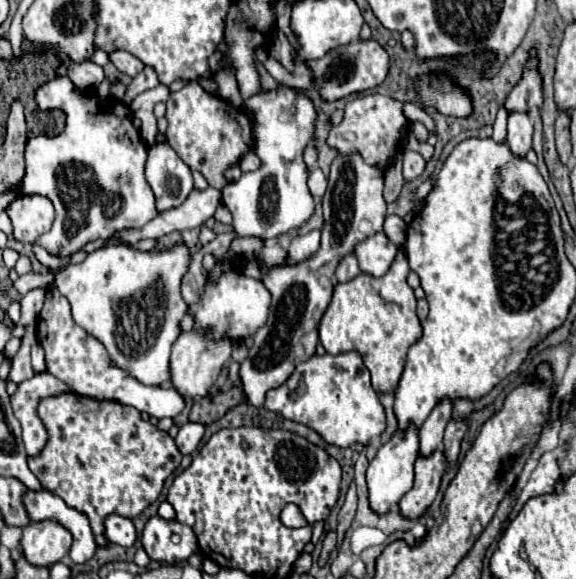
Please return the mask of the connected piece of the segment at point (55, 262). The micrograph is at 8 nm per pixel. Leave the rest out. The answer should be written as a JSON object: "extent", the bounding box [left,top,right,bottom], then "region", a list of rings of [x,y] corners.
{"extent":[33,243,67,269],"region":[[[35,243],[35,247],[33,247],[33,251],[35,251],[37,259],[39,259],[45,267],[53,267],[53,269],[57,269],[57,267],[61,267],[61,265],[67,263],[67,257],[55,257],[55,255],[49,255],[49,253],[47,253],[41,245],[37,245],[37,243]]]}

